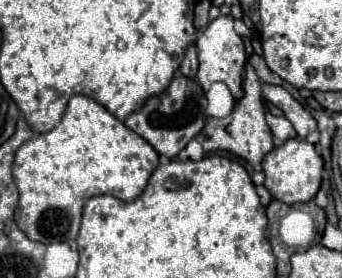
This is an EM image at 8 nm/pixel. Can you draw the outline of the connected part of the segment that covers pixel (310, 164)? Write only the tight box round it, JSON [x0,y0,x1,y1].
[263,140,323,204]

